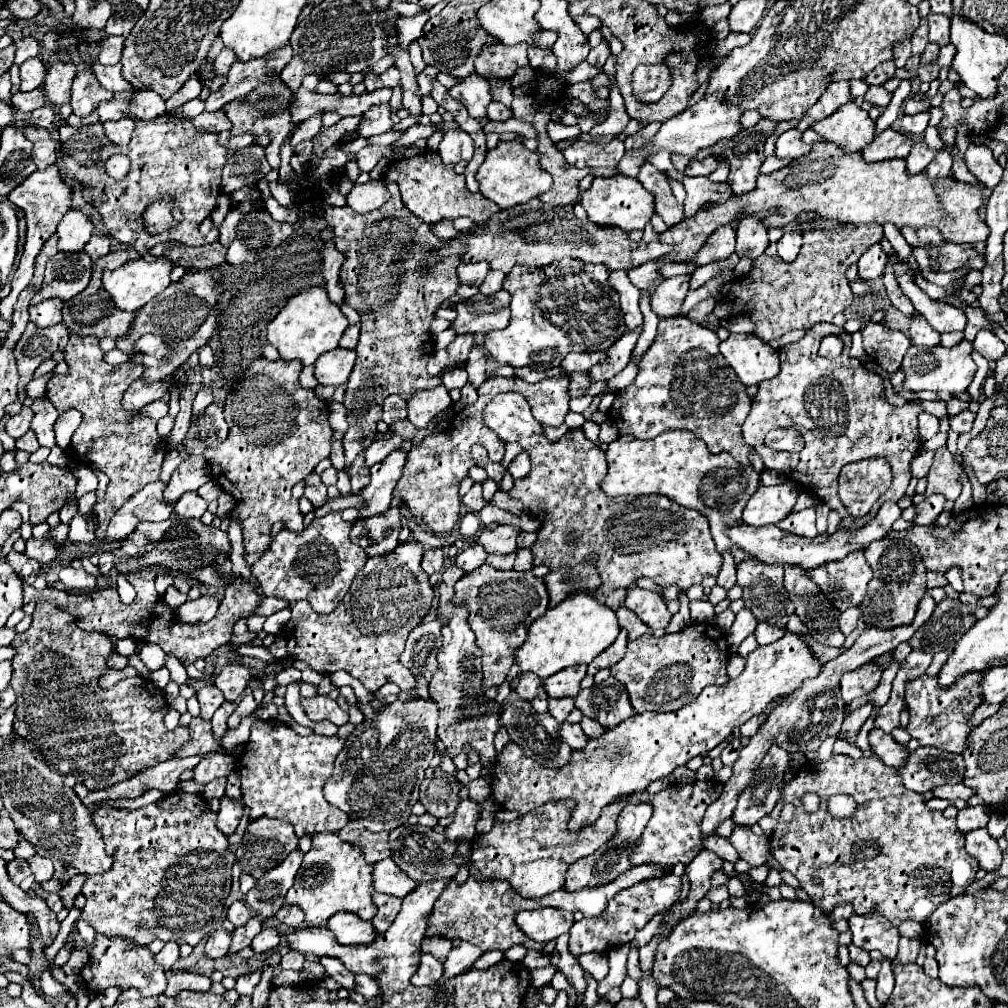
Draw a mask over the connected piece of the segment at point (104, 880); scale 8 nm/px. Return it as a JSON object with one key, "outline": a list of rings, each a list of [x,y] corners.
{"outline":[[[176,790],[166,794],[156,804],[144,806],[142,810],[118,810],[118,808],[98,808],[92,820],[102,834],[106,852],[114,858],[112,870],[106,874],[88,876],[82,888],[86,896],[86,908],[82,918],[104,936],[124,936],[136,944],[150,944],[160,938],[162,942],[178,942],[196,946],[204,940],[220,922],[226,898],[232,888],[232,864],[234,856],[228,854],[228,840],[216,826],[216,812],[206,806],[206,800],[196,794],[186,794]]]}

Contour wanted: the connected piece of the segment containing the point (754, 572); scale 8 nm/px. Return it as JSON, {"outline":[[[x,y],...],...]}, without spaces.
{"outline":[[[756,558],[746,560],[738,568],[738,584],[744,590],[744,606],[752,610],[752,614],[756,616],[758,622],[768,622],[772,626],[786,630],[788,618],[794,614],[794,604],[788,598],[788,592],[782,584],[782,578],[784,578],[784,568],[780,568],[776,564],[764,564]]]}

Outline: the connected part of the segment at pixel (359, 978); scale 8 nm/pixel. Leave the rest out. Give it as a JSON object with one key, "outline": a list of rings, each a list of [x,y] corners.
{"outline":[[[356,974],[356,992],[362,994],[366,998],[366,1002],[374,1000],[376,996],[380,996],[378,984],[370,976],[364,976],[364,974]]]}

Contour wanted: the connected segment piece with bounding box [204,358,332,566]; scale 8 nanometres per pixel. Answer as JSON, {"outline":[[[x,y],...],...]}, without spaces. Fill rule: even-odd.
{"outline":[[[254,360],[226,396],[224,416],[230,426],[228,438],[204,452],[214,482],[236,500],[228,518],[232,522],[240,520],[248,566],[254,566],[268,550],[274,540],[272,526],[276,522],[282,522],[282,528],[296,534],[304,530],[292,488],[330,454],[332,428],[328,424],[328,406],[314,390],[300,386],[300,370],[300,360]]]}

